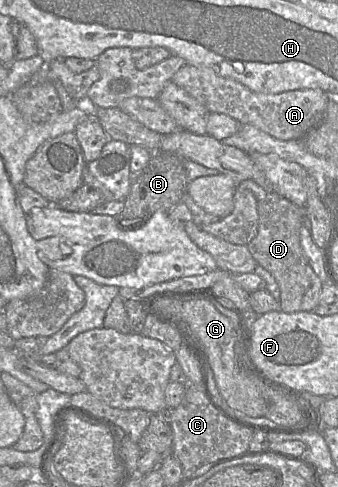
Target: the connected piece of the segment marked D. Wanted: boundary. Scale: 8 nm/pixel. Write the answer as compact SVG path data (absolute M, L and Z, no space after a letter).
M274 191L257 203L259 225L256 236L247 247L259 265L268 270L280 288L280 309L285 313L311 312L319 305L322 281L310 266L300 245L300 229L304 225L304 210Z

